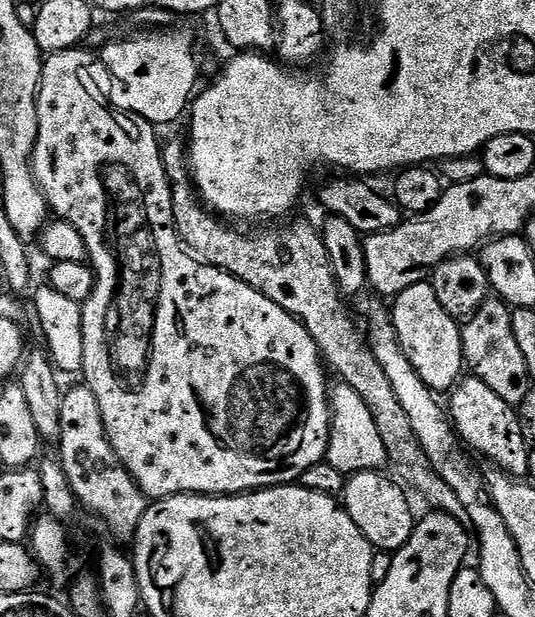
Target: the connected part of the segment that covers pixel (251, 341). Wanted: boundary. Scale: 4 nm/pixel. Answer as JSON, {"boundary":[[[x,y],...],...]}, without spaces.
{"boundary":[[[74,49],[71,51],[60,51],[54,55],[48,56],[41,65],[41,85],[37,89],[37,124],[39,125],[39,133],[37,134],[37,144],[33,150],[33,180],[37,182],[37,188],[43,193],[45,202],[49,205],[49,210],[56,218],[61,219],[65,223],[75,225],[75,229],[79,229],[79,233],[83,237],[83,241],[87,245],[88,264],[93,268],[93,292],[91,297],[82,306],[82,335],[83,335],[83,361],[80,374],[85,375],[83,379],[84,386],[91,389],[91,393],[95,393],[95,401],[99,401],[99,413],[103,413],[103,425],[107,433],[107,441],[111,441],[111,449],[115,449],[115,453],[119,457],[119,461],[127,469],[127,473],[131,473],[131,477],[139,485],[139,489],[145,495],[146,500],[156,501],[166,499],[172,495],[243,495],[250,491],[262,491],[268,487],[288,487],[296,484],[303,477],[303,473],[307,473],[307,469],[311,469],[311,465],[319,465],[323,462],[327,453],[327,445],[329,444],[329,392],[330,384],[325,384],[325,371],[327,375],[327,367],[323,362],[321,351],[317,348],[317,342],[311,337],[311,333],[307,333],[307,329],[293,315],[288,315],[279,305],[275,305],[275,301],[271,301],[267,297],[263,297],[263,293],[259,293],[255,289],[251,289],[251,285],[247,285],[243,281],[239,281],[231,273],[227,273],[223,269],[215,269],[206,263],[200,263],[185,244],[181,242],[177,226],[175,225],[175,217],[173,216],[173,187],[169,183],[169,178],[165,172],[165,162],[161,156],[163,147],[159,142],[157,144],[157,135],[154,124],[147,122],[143,117],[138,115],[122,114],[114,107],[111,101],[111,89],[113,88],[113,78],[107,73],[107,69],[103,65],[103,61],[92,50],[89,49]]]}

